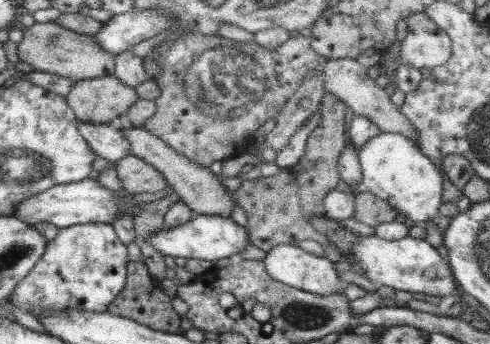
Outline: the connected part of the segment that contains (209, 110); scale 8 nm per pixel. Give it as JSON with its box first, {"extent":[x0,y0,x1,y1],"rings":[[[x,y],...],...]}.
{"extent":[142,33,327,167],"rings":[[[184,33],[180,37],[172,36],[172,40],[163,41],[153,48],[151,55],[162,67],[162,72],[153,76],[161,93],[154,100],[155,114],[142,127],[163,140],[175,152],[205,167],[223,161],[224,158],[248,152],[254,144],[257,131],[261,130],[268,119],[277,119],[285,102],[304,82],[305,74],[317,65],[324,65],[327,60],[310,46],[310,38],[300,34],[291,35],[277,49],[269,51],[254,41],[234,42],[233,39],[219,35]]]}

